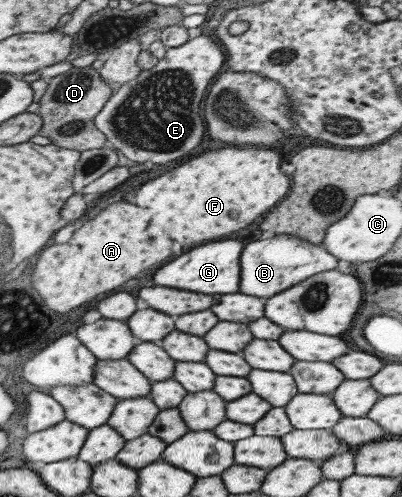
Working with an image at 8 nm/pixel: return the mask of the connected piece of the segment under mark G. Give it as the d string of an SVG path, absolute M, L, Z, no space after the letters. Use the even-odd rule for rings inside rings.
M212 241L200 247L190 249L188 253L176 257L174 261L162 265L154 277L154 285L162 287L174 287L174 289L184 289L184 291L194 291L194 293L204 293L204 295L214 295L214 293L236 293L238 291L238 279L240 279L240 265L238 257L242 251L242 243L238 241Z

